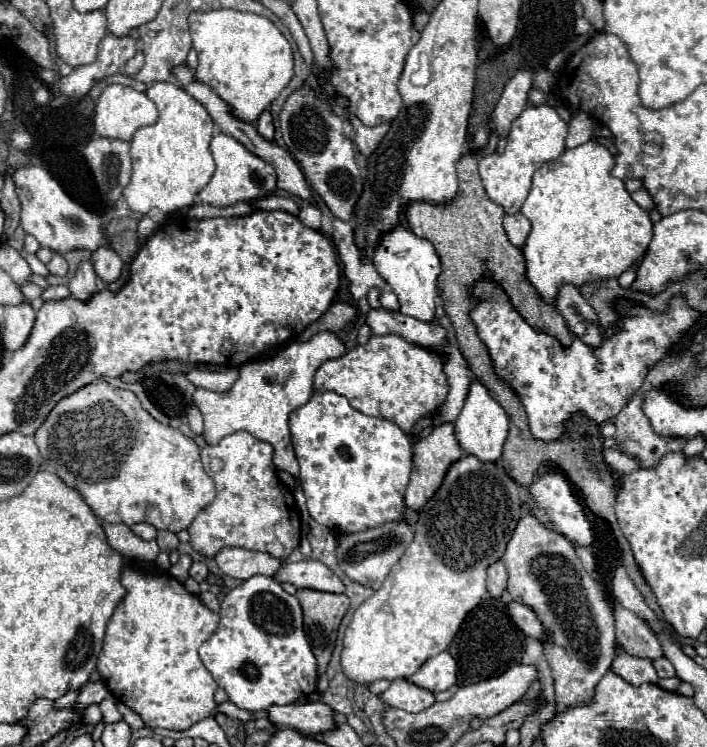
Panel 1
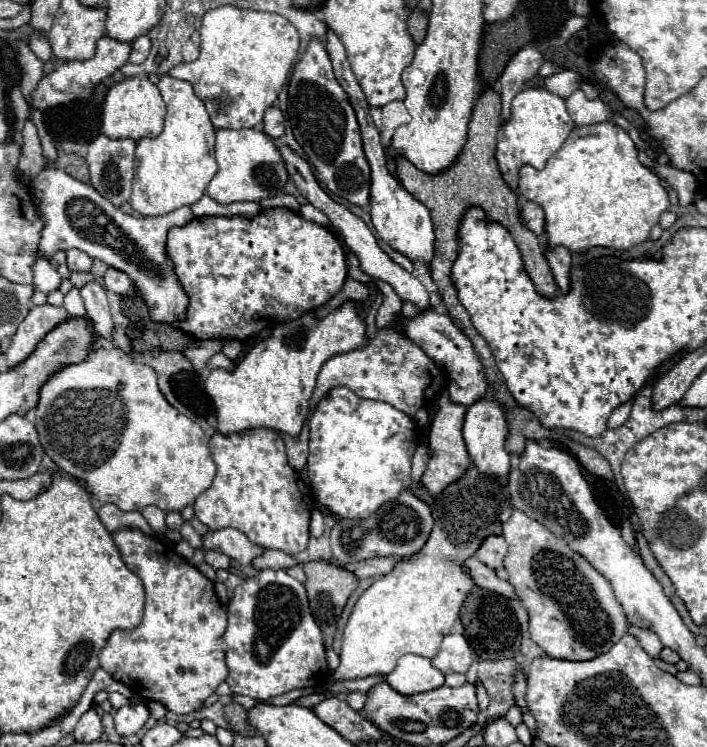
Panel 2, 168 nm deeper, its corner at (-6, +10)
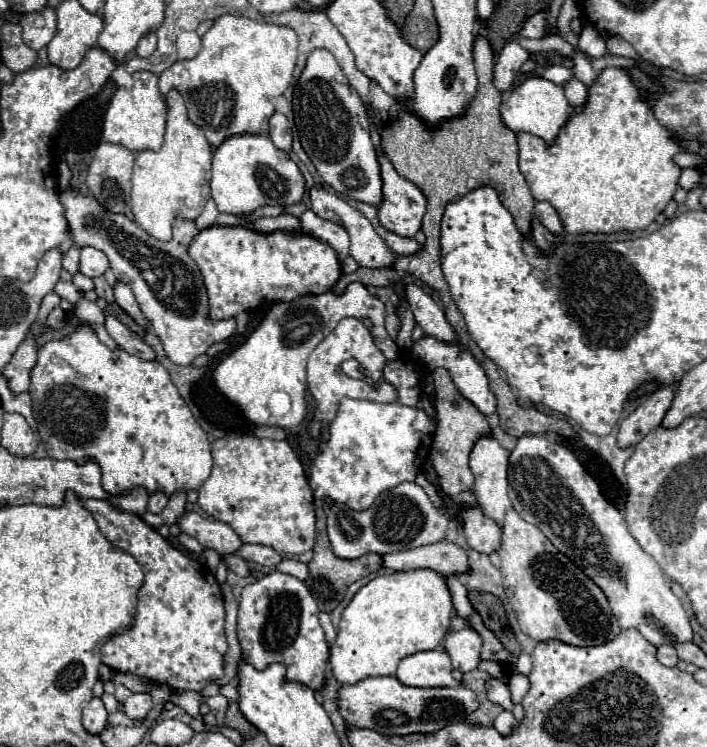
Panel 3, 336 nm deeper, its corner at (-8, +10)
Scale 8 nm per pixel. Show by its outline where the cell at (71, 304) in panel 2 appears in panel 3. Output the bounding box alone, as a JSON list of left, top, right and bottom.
[75,300,105,324]

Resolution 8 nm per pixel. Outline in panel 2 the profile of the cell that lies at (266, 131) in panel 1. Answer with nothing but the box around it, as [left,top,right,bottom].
[263,106,283,138]

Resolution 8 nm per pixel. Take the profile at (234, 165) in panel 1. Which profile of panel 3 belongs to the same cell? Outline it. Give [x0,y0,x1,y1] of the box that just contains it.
[211,134,305,214]

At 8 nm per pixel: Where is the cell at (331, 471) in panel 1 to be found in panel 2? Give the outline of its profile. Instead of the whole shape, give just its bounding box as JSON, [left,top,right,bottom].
[307,386,415,518]

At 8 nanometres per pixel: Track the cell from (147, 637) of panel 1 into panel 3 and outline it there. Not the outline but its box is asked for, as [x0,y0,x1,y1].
[83,500,227,690]

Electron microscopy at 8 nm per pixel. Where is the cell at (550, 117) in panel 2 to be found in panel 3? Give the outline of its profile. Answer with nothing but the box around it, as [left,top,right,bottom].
[501,78,571,144]

